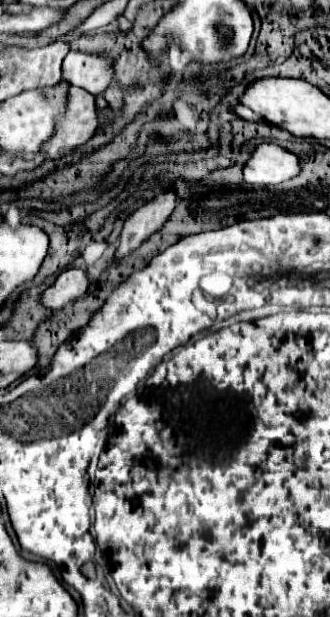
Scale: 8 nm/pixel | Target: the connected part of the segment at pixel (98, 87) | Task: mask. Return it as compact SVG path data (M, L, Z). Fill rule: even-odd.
M69 51L63 59L63 79L75 87L87 89L91 95L99 95L113 79L111 61L107 57L95 57L95 53Z

